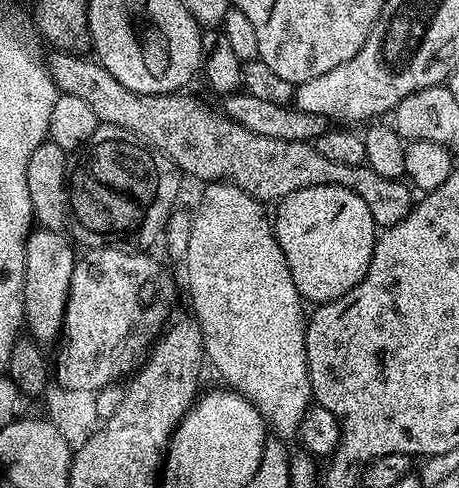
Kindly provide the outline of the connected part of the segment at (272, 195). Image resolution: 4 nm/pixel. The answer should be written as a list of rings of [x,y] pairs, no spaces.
[[[61,50],[51,53],[48,59],[50,77],[61,95],[81,98],[99,122],[128,130],[142,143],[165,154],[179,173],[187,177],[195,176],[201,182],[235,184],[263,202],[283,200],[288,194],[308,186],[344,186],[364,198],[371,221],[382,230],[396,226],[396,222],[404,219],[416,203],[415,189],[409,183],[401,179],[386,180],[366,164],[344,166],[324,158],[313,143],[252,134],[252,130],[244,130],[244,126],[232,122],[221,111],[213,112],[197,104],[187,94],[136,94],[128,90],[128,86],[116,82],[97,59],[85,60],[85,55]]]

